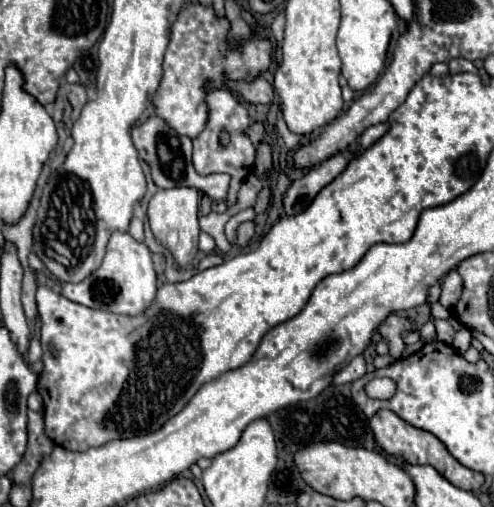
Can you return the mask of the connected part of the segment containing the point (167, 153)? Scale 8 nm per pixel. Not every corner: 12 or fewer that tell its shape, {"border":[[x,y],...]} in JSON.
{"border":[[152,115],[132,129],[160,189],[224,201],[228,173],[198,175],[192,141]]}

